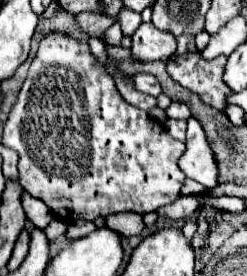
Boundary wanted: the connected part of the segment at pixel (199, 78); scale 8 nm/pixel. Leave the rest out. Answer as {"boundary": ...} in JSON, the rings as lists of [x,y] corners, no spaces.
{"boundary":[[[184,52],[166,62],[166,72],[174,78],[174,82],[198,94],[204,104],[224,110],[226,96],[230,96],[230,88],[222,82],[224,66],[226,56],[204,60],[200,52]]]}

